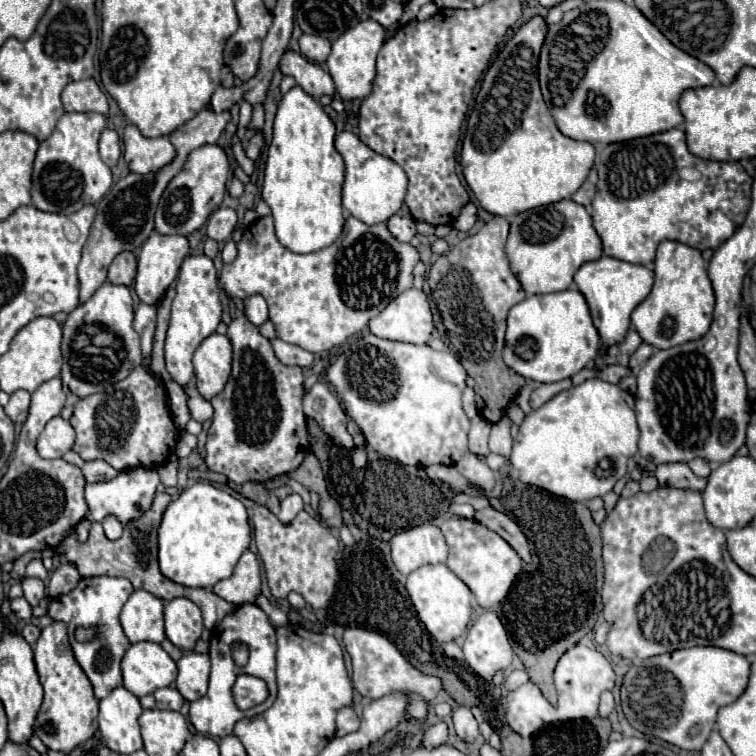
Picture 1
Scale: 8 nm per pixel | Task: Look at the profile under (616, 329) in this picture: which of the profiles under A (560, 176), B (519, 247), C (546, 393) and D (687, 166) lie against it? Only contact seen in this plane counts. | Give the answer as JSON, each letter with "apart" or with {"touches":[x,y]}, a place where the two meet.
{"A":"apart","B":{"touches":[581,265]},"C":"apart","D":{"touches":[625,261]}}

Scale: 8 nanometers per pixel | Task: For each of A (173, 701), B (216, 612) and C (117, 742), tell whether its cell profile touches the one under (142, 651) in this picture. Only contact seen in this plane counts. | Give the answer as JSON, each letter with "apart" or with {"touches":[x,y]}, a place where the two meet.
{"A":{"touches":[155,690]},"B":"apart","C":{"touches":[131,691]}}

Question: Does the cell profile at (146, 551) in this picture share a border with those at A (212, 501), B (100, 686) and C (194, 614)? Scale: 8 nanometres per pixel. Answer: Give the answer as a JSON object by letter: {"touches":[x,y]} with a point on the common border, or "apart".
{"A":{"touches":[158,549]},"B":{"touches":[112,576]},"C":{"touches":[174,598]}}

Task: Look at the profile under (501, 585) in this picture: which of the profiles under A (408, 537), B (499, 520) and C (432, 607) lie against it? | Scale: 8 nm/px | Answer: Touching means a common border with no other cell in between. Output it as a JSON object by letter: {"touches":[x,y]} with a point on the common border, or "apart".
{"A":{"touches":[445,541]},"B":{"touches":[501,537]},"C":{"touches":[460,579]}}

